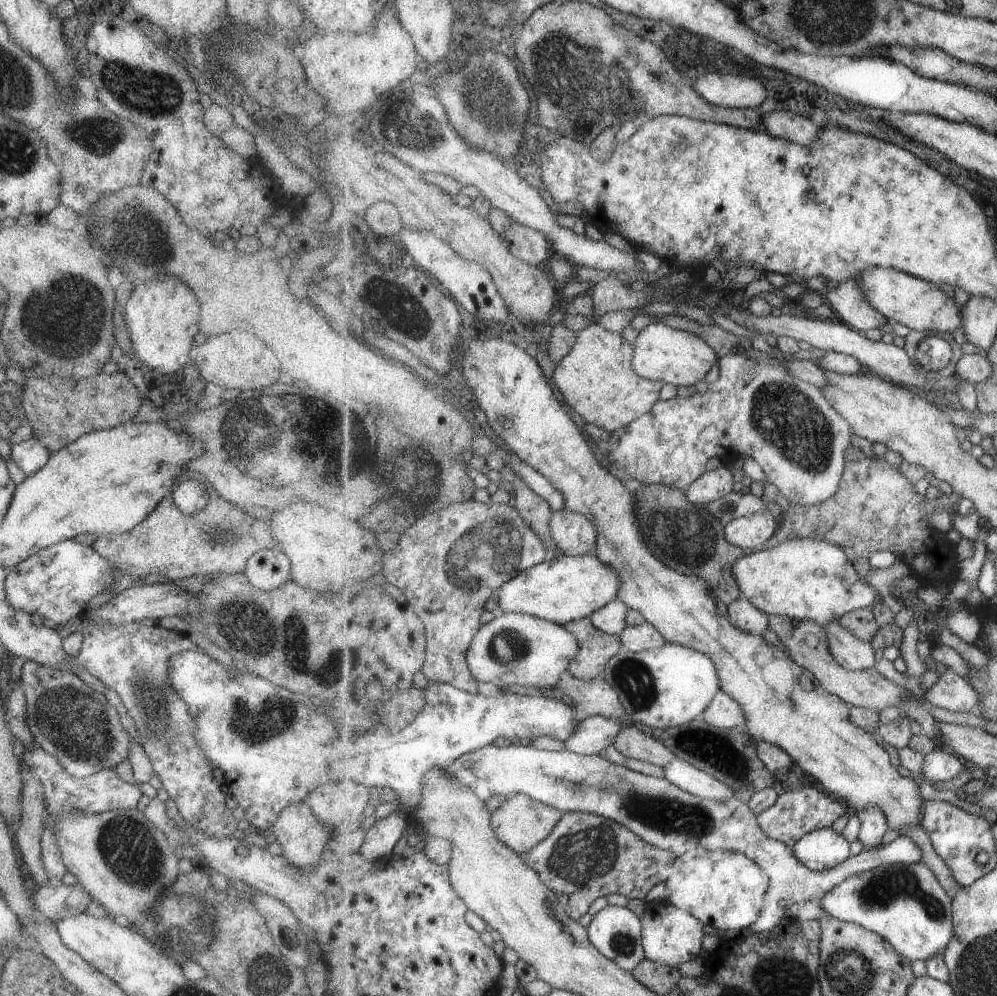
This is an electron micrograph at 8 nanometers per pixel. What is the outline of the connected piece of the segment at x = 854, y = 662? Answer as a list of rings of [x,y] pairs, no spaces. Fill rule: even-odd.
[[[833,620],[824,627],[829,637],[831,654],[835,660],[849,670],[869,670],[876,665],[875,648],[872,643],[863,642],[841,626],[840,620]]]

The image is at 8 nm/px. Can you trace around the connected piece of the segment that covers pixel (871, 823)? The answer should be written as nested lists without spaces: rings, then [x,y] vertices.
[[[869,806],[865,810],[857,812],[861,818],[861,832],[859,840],[865,844],[866,848],[881,848],[883,838],[889,830],[889,822],[884,810],[879,806]]]

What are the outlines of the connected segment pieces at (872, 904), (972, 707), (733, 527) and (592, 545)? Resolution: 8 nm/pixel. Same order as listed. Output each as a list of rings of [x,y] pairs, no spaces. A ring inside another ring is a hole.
[[[897,863],[849,876],[820,900],[820,905],[825,913],[839,920],[880,934],[901,956],[925,961],[945,951],[953,940],[953,899],[927,864]]]
[[[951,670],[943,678],[938,678],[924,697],[930,705],[961,713],[979,713],[981,704],[979,692],[968,679]]]
[[[769,510],[747,514],[726,525],[726,537],[731,544],[745,550],[766,547],[767,540],[777,532],[778,520]]]
[[[566,509],[557,510],[550,525],[557,546],[565,554],[585,556],[596,552],[598,526],[587,516]]]

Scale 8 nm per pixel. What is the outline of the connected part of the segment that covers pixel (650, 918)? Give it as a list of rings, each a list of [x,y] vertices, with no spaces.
[[[671,902],[649,903],[642,917],[644,948],[647,959],[671,967],[679,967],[699,956],[703,950],[704,924],[693,914],[677,908]]]

